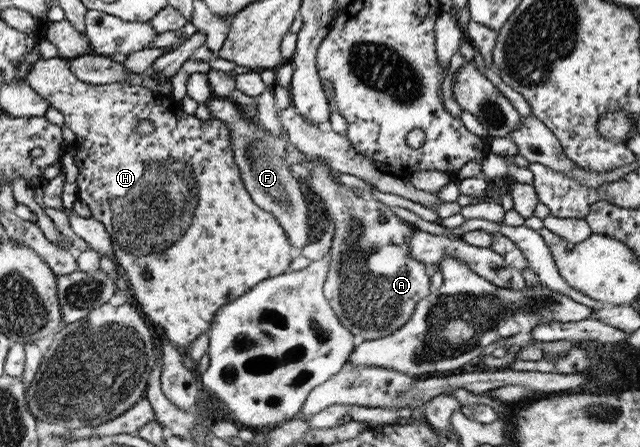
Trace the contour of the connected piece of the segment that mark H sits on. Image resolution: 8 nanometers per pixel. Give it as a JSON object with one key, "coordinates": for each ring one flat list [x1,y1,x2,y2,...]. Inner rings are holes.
{"coordinates":[[61,57,40,59,30,68,25,84,48,101,50,107,62,113,64,124,78,138,70,147,78,168,76,176,77,198,86,204,91,217,101,222,104,230,108,233,113,250,113,260,125,277,134,305,154,329,167,336,174,347,186,352,186,348,195,338,207,332,212,317,223,304,232,302,238,296,242,296,244,292,251,290,265,278,272,278,287,271,288,264,292,260,290,244,272,214,256,206,252,202,250,194,246,192,238,167,233,161,228,127,220,119,208,118,203,114,188,115,182,111,178,101,172,97,152,94,148,88,129,86,128,84,120,85,119,83,90,85,81,82,70,72,69,60],[140,119,146,119,146,121,152,123,152,132,142,137,137,136,134,132,134,127,138,125]]}

